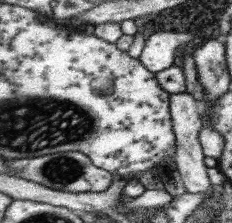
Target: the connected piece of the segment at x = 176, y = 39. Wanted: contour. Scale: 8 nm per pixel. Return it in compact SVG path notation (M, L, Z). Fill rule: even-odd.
M158 31L144 41L141 53L137 58L146 70L160 72L174 62L174 53L179 44L192 40L192 34L182 34L174 31Z

